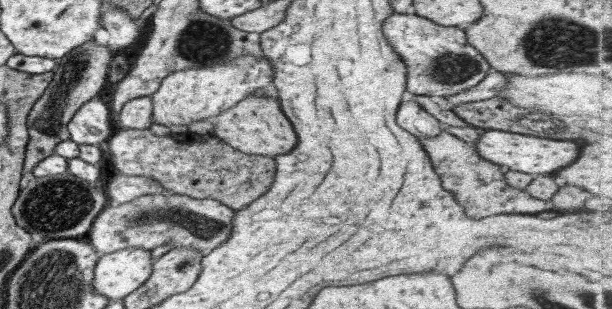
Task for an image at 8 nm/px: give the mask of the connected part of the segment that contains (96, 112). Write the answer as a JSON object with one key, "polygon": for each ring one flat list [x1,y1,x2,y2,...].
{"polygon":[[98,96,85,102,68,123,70,140,79,145,97,145,108,141,111,131,111,113]]}

